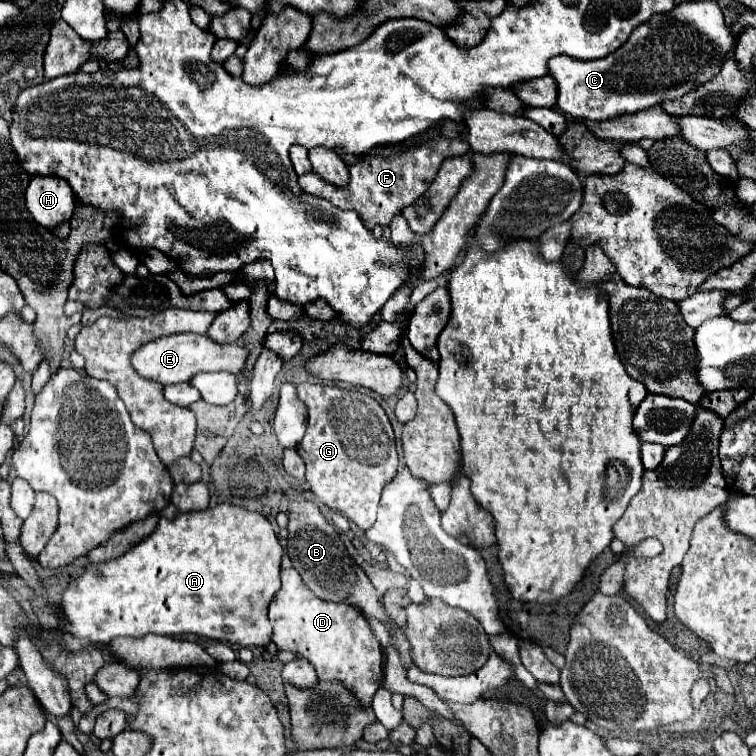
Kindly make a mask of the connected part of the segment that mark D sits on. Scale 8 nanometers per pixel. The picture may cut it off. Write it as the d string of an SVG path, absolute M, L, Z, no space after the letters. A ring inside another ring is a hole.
M282 568L280 576L282 588L268 608L268 618L274 628L272 642L278 650L294 650L298 658L310 660L320 680L342 680L358 696L362 706L370 706L384 676L384 656L364 614L354 606L326 602L314 596L296 568Z

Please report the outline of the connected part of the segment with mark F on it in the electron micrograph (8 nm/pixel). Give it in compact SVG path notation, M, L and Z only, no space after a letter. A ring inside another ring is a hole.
M414 136L408 140L408 146L396 146L396 148L374 146L370 150L370 154L366 156L366 160L362 158L348 166L350 182L346 188L336 188L336 186L324 182L316 172L298 176L298 184L306 194L324 198L340 210L358 212L368 230L374 230L376 226L388 228L392 218L396 214L400 214L402 208L414 204L426 192L426 188L436 178L440 164L448 156L462 156L470 150L466 140L462 140L462 138L436 136L430 140L420 140L422 146L418 144L418 140L420 140L420 136Z

